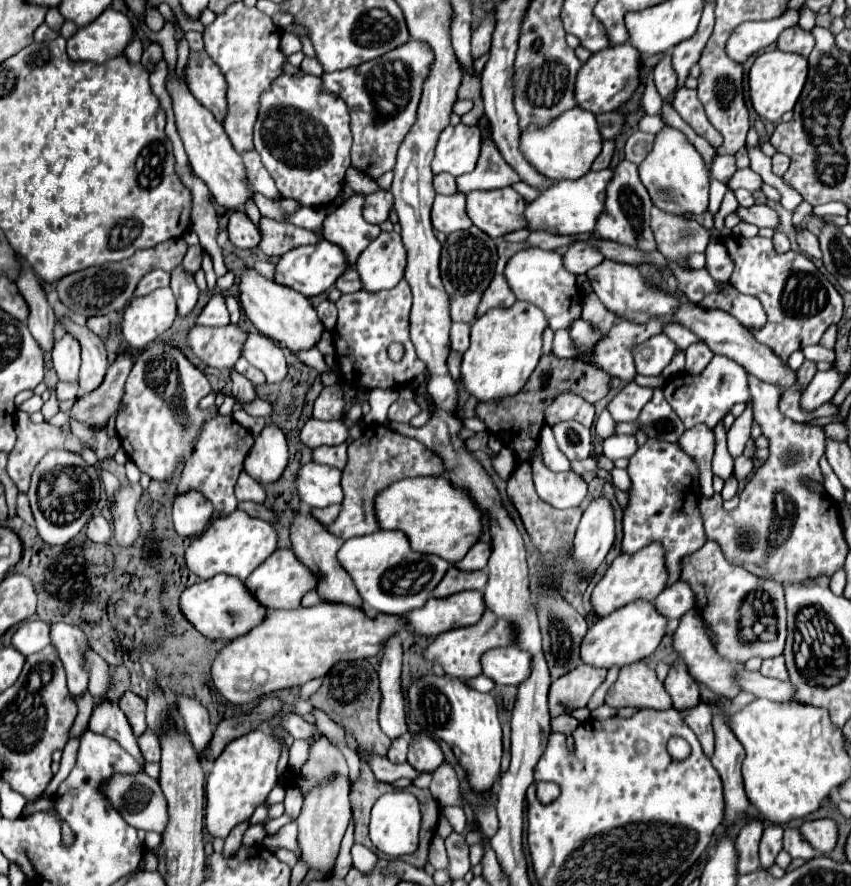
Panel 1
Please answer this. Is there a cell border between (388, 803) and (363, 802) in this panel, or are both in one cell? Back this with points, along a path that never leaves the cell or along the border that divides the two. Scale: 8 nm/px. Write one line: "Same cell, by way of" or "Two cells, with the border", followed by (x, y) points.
Two cells, with the border (378, 851), (370, 839), (370, 813), (375, 802), (383, 794), (392, 792), (394, 789)

